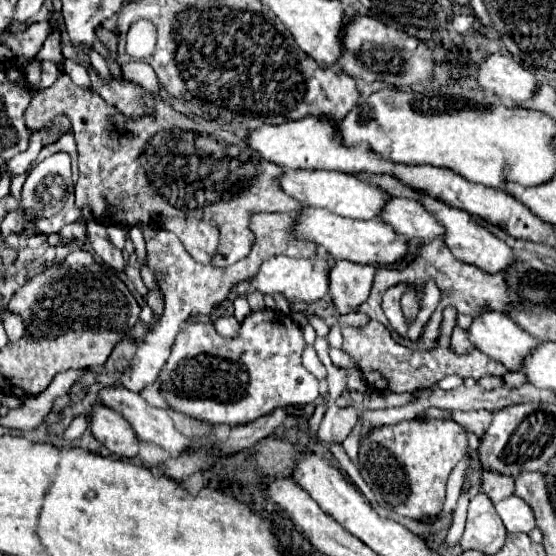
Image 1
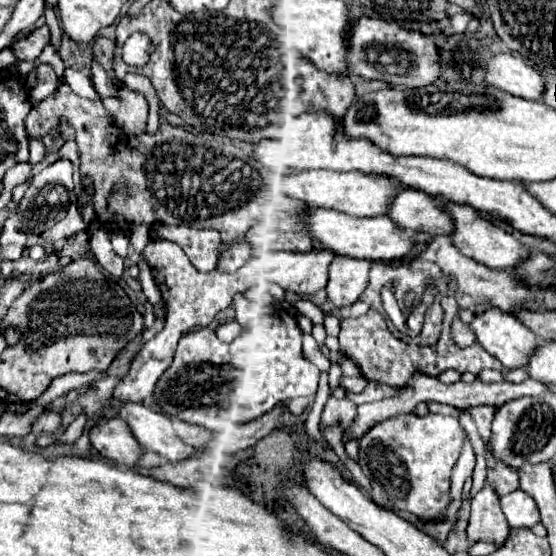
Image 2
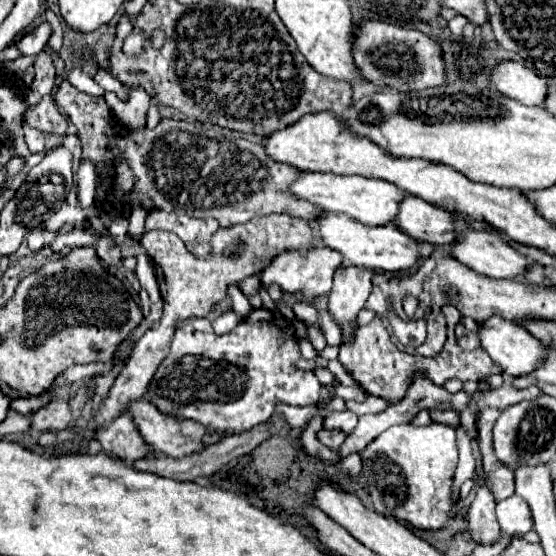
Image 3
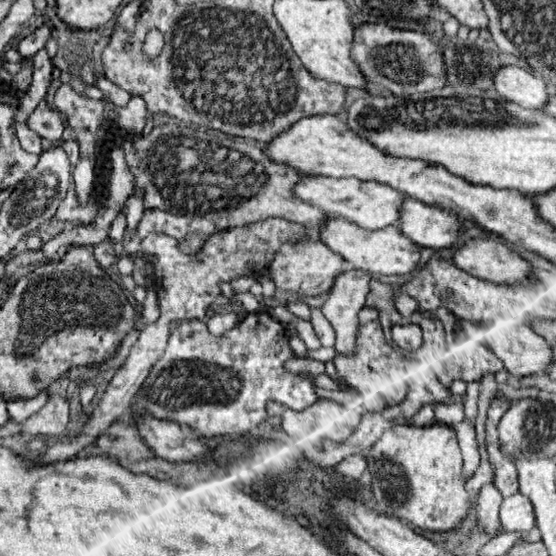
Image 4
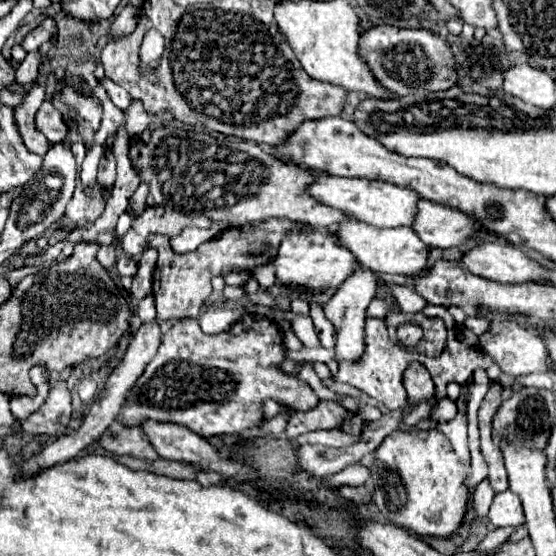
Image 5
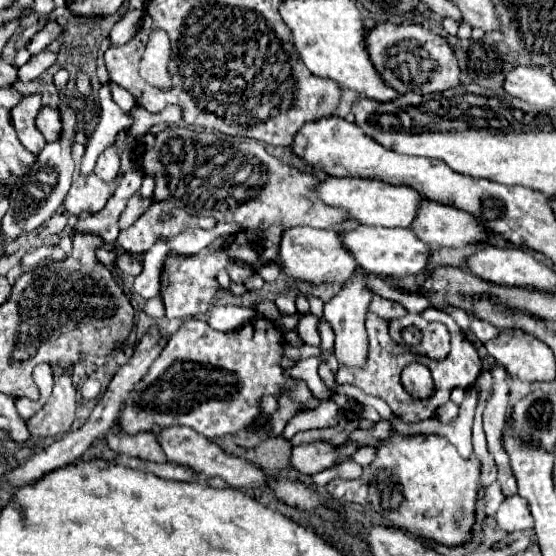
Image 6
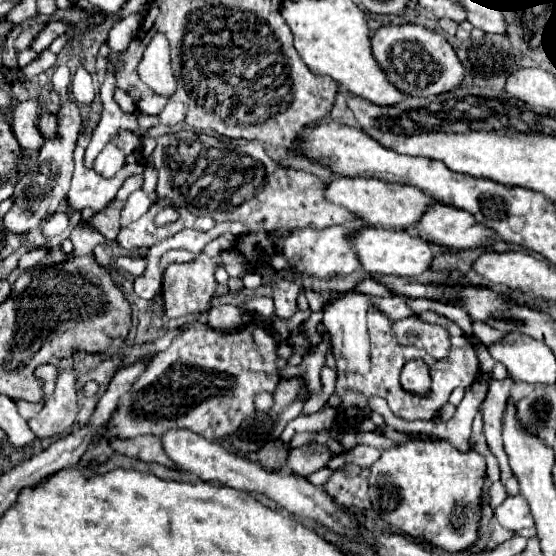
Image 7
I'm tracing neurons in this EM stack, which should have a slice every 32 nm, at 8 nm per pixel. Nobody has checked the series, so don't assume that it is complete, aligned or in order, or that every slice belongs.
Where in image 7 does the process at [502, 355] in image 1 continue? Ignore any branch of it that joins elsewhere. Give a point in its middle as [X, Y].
[529, 362]

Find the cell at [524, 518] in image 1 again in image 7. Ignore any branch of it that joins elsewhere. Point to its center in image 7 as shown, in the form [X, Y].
[514, 514]

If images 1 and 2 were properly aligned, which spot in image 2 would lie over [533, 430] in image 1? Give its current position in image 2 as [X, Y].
[534, 425]

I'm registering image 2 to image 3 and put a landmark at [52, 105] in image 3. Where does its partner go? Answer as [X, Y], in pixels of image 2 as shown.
[53, 111]

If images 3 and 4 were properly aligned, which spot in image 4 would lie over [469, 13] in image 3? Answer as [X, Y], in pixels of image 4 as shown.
[465, 15]

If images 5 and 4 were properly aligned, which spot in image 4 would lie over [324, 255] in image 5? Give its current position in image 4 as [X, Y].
[317, 257]

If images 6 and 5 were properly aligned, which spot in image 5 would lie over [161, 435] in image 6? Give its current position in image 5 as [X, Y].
[156, 435]

